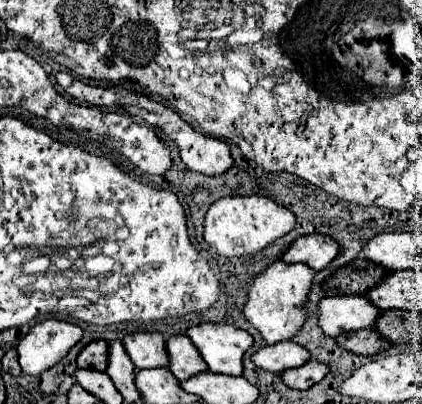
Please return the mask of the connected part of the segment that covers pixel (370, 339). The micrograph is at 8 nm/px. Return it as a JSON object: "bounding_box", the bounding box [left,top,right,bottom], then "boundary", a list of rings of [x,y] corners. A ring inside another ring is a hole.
{"bounding_box":[333,328,391,356],"boundary":[[[367,328],[367,330],[357,330],[357,332],[347,332],[347,334],[339,334],[333,338],[339,346],[343,346],[345,350],[353,352],[353,354],[361,354],[361,356],[373,356],[377,352],[387,350],[391,344],[387,340],[383,340],[375,330]]]}

